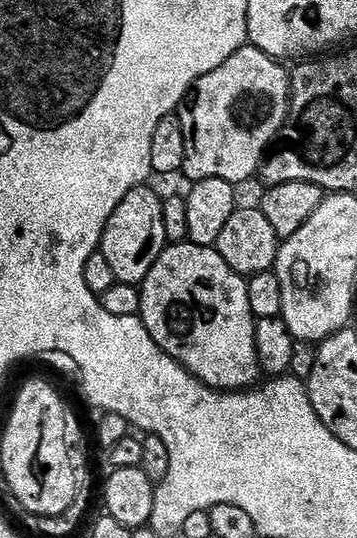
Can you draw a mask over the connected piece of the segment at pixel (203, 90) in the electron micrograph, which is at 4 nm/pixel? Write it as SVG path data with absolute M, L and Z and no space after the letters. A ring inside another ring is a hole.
M250 44L241 47L221 68L213 68L201 76L193 87L195 103L191 114L183 114L183 133L187 135L187 155L183 161L182 173L191 177L192 183L203 182L207 178L220 178L232 184L240 184L246 178L254 179L263 163L263 155L271 149L289 118L289 95L291 80L289 70L280 59L257 49Z

